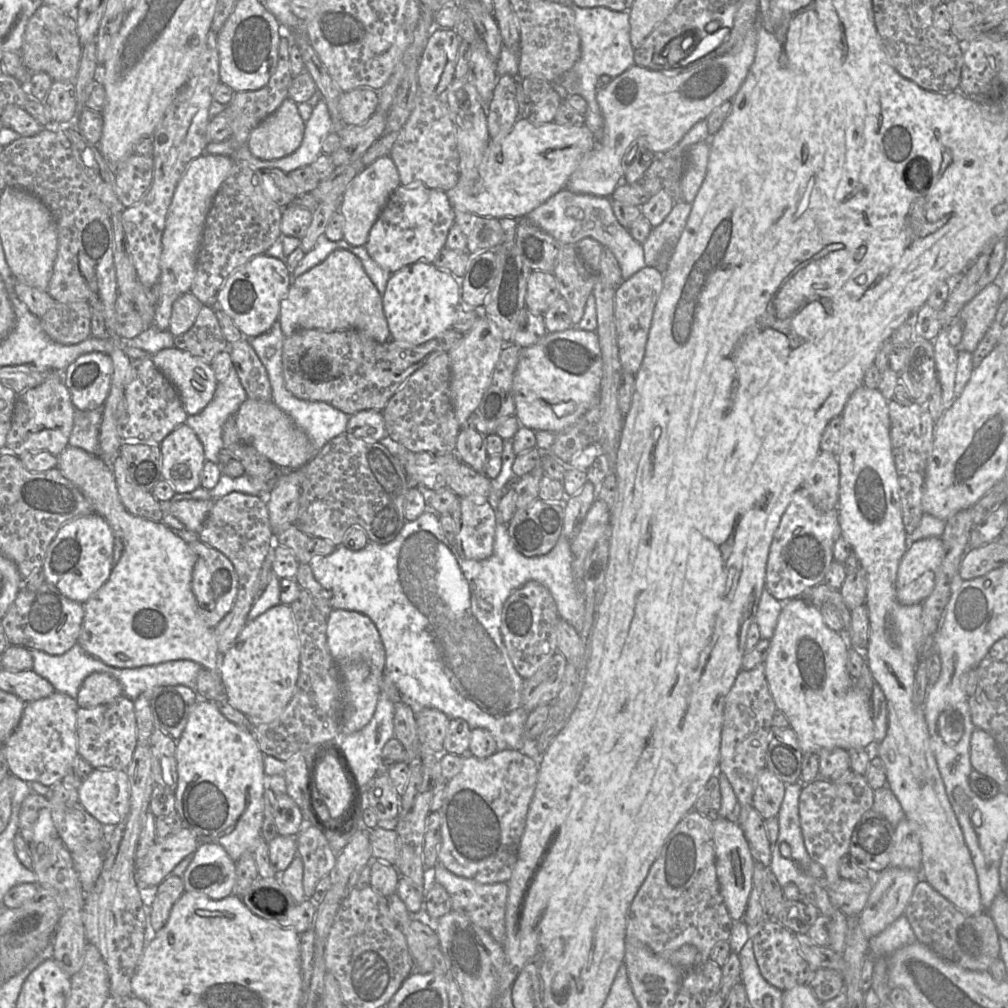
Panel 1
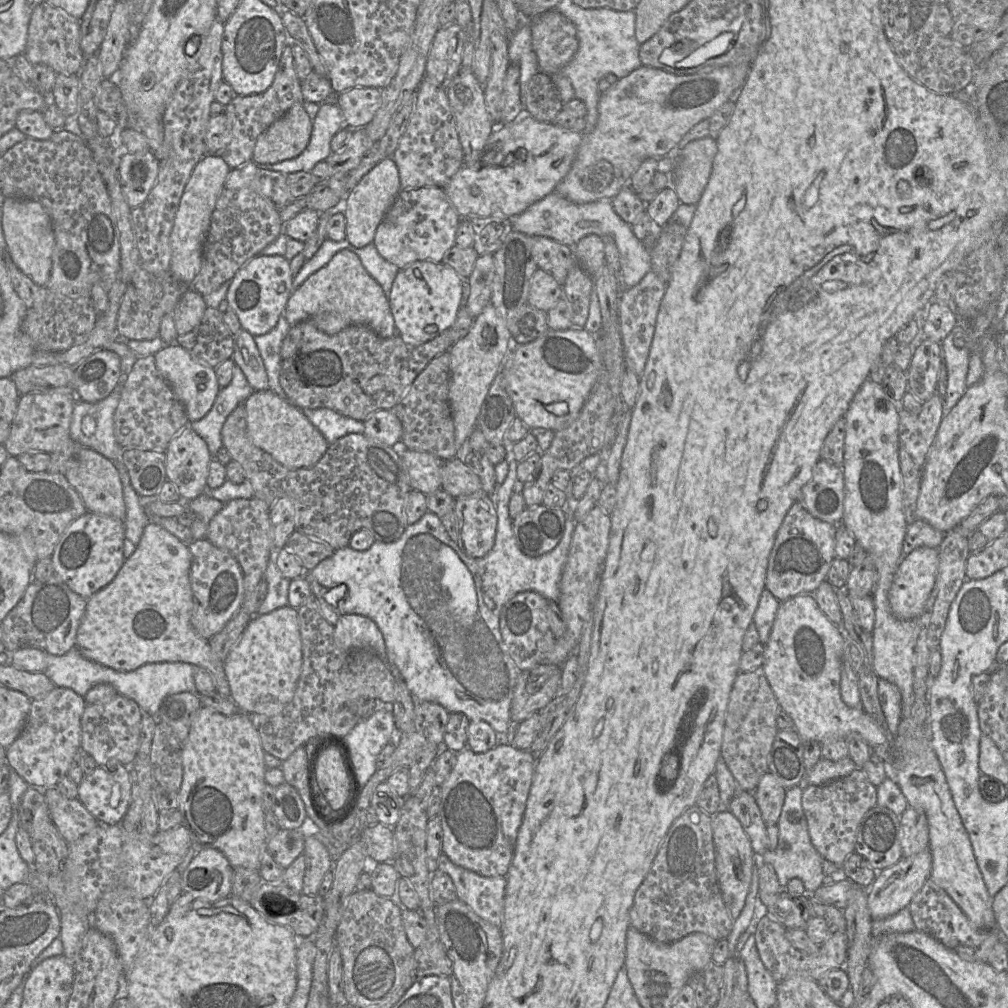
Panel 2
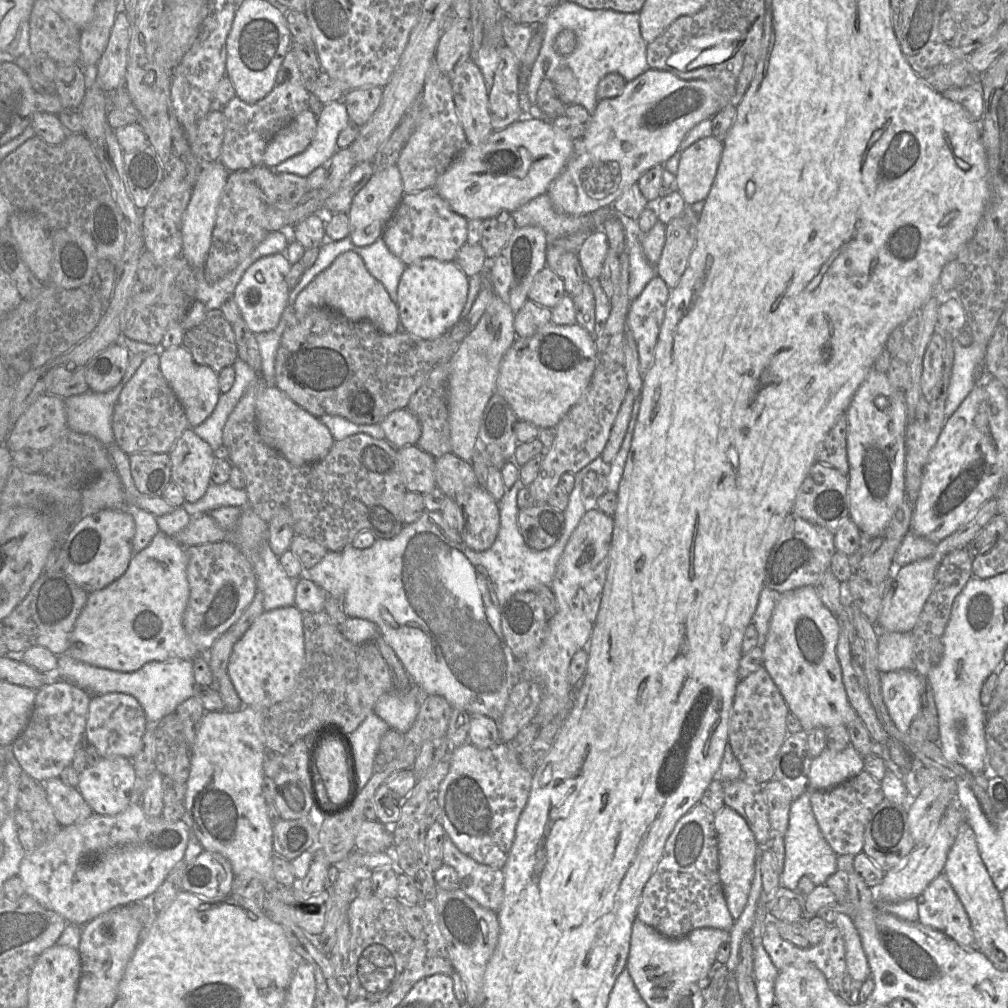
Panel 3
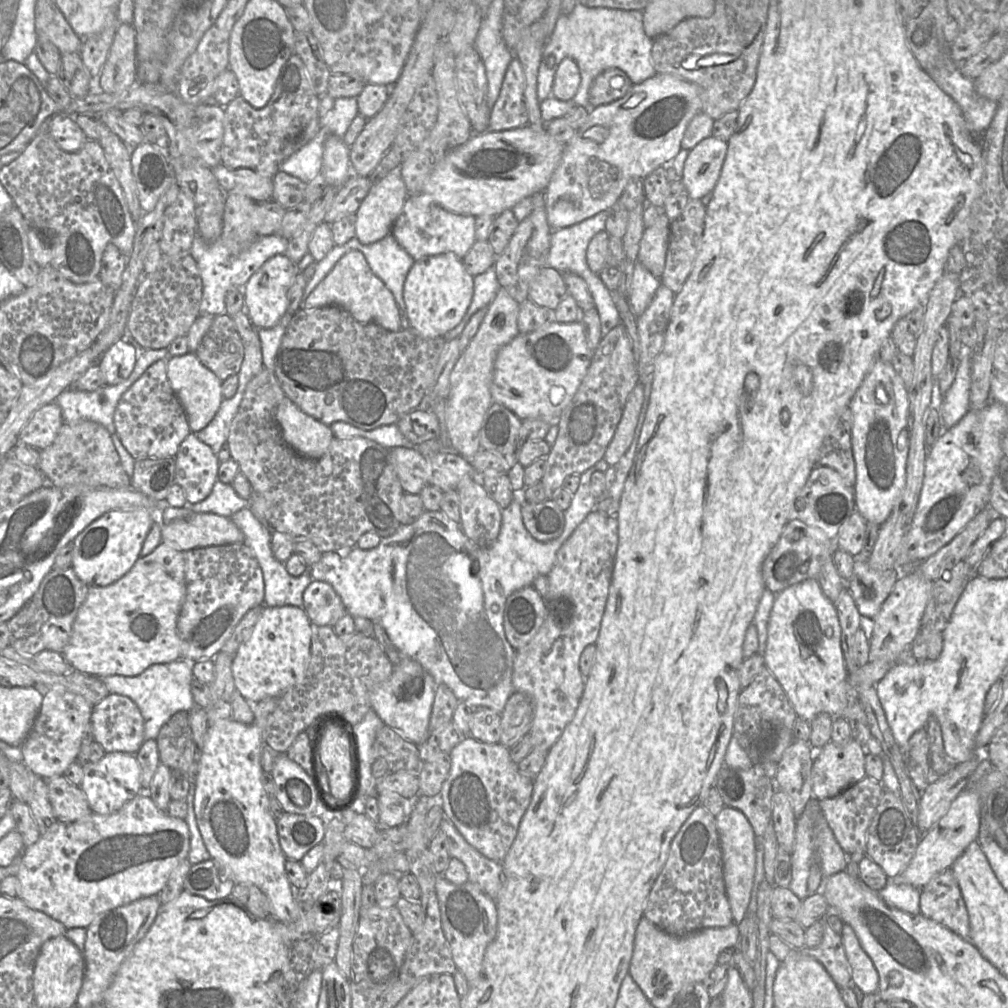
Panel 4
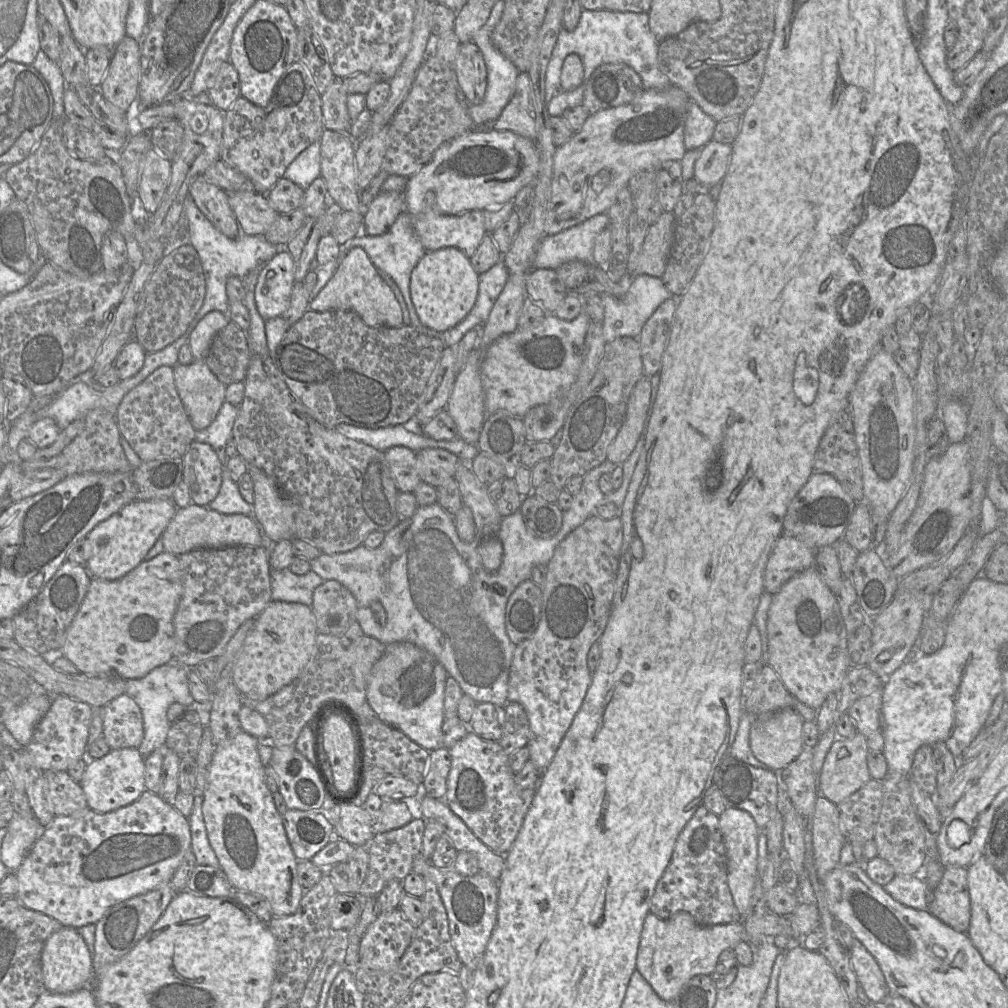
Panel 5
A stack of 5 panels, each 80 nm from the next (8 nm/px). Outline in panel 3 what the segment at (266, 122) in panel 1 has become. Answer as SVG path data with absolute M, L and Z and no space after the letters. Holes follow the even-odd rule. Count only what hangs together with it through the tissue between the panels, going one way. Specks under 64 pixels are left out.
M305 110L280 129L269 142L263 155L263 165L275 168L287 159L304 152L317 130L317 116Z

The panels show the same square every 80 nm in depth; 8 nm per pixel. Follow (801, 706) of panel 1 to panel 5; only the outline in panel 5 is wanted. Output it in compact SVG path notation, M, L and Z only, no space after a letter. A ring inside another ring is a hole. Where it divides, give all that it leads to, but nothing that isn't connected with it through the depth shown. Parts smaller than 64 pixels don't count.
M811 567L790 578L784 583L779 591L772 595L772 601L768 610L767 619L767 636L768 636L768 661L767 664L772 667L781 679L788 692L801 703L818 710L826 698L831 693L839 692L843 686L844 680L849 671L848 669L848 640L845 624L840 612L836 596L832 590L822 580L816 567Z

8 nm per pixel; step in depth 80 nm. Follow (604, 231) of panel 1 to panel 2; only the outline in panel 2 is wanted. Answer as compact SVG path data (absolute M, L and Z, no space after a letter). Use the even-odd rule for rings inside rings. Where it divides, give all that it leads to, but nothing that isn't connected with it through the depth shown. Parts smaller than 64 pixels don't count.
M552 192L510 219L514 231L529 236L544 236L570 247L574 247L582 238L590 234L596 234L601 238L613 238L620 255L622 288L637 285L652 270L650 249L634 235L631 225L618 216L608 200L576 203L557 192Z

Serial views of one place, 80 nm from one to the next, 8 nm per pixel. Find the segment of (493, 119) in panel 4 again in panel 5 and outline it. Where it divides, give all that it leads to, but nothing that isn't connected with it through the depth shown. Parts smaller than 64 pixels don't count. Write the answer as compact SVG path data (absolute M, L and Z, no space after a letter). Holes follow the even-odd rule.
M519 73L514 95L491 128L512 131L536 142L534 96L528 73Z

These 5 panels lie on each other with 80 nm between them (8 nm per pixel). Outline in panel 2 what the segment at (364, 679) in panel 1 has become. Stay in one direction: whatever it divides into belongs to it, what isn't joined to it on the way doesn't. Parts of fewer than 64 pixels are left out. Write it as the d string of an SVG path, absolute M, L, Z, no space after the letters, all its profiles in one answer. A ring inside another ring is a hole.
M341 615L334 625L334 640L341 650L371 650L380 659L387 661L382 633L376 623L366 616Z

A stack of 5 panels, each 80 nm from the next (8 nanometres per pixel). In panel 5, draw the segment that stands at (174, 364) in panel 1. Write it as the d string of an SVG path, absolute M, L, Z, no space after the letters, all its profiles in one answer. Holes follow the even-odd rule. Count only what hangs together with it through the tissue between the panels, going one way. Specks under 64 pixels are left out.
M204 361L173 367L174 382L193 428L207 428L225 400L226 385L217 379Z

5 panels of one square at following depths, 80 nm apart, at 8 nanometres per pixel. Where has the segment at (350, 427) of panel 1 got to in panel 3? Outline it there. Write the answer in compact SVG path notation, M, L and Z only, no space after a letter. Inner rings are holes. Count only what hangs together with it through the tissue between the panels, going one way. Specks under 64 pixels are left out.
M407 409L391 412L379 425L385 433L385 440L396 448L416 445L421 435L418 419Z

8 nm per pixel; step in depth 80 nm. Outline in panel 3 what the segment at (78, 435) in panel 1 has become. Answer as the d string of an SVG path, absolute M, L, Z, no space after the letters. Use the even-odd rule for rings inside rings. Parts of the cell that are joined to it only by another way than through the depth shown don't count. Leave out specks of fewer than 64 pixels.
M129 352L129 362L121 382L113 389L97 393L88 391L64 398L68 429L97 438L105 446L115 442L113 413L118 398L142 362L152 353Z

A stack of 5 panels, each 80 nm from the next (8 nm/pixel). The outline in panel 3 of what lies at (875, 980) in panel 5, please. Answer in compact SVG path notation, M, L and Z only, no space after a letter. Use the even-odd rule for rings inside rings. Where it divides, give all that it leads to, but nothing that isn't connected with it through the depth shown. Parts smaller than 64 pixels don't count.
M838 911L835 924L844 940L847 973L861 984L871 977L871 970L853 920L844 911Z

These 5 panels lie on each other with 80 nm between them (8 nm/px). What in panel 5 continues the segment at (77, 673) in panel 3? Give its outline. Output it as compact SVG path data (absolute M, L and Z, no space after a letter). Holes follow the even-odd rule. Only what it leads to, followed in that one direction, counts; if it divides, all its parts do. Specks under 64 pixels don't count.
M170 662L154 668L142 678L125 680L125 694L137 703L143 717L144 737L137 749L144 759L153 751L165 748L171 726L167 718L169 707L174 703L180 703L187 708L195 706L189 690L188 672L189 668L176 662Z

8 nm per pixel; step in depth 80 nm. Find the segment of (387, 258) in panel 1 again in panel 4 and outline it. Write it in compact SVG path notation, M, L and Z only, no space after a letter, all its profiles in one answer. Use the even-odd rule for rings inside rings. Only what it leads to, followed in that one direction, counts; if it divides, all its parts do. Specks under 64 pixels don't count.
M427 193L410 194L393 223L391 234L415 261L444 253L454 253L462 259L476 242L475 221L474 216L447 211Z

